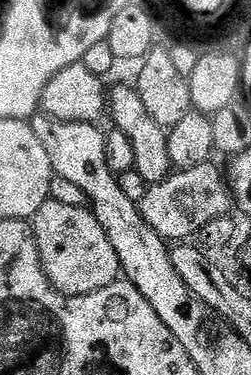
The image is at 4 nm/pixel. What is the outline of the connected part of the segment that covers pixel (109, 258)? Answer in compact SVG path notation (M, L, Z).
M51 199L37 213L34 224L44 269L61 293L66 293L69 297L84 297L121 280L120 255L108 234L108 228L91 208Z

